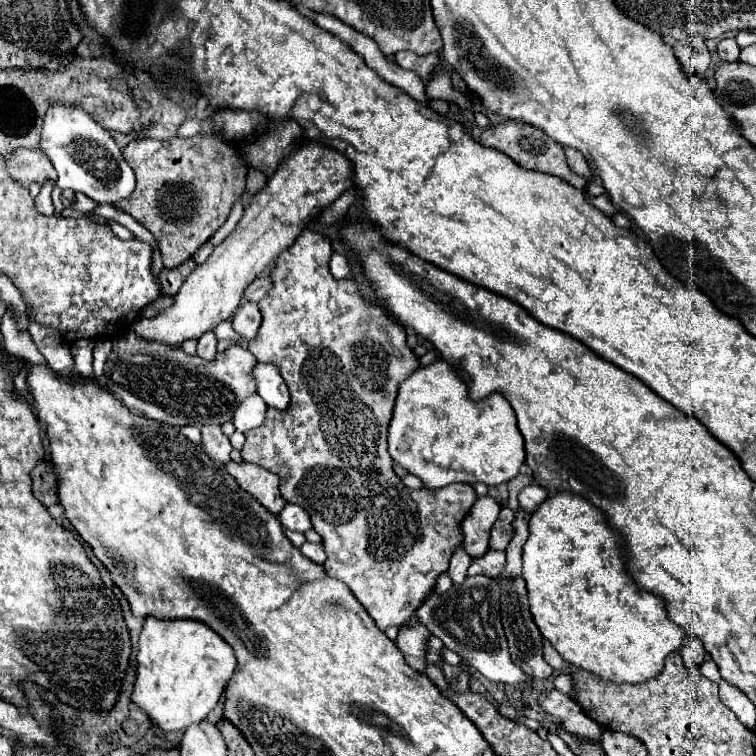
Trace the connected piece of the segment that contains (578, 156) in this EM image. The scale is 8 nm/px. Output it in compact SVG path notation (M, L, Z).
M564 147L564 153L568 157L568 165L570 165L572 171L576 171L578 175L584 175L588 179L592 177L592 171L590 171L590 167L588 167L588 163L586 163L586 159L584 159L584 155L580 151L570 149L570 147Z

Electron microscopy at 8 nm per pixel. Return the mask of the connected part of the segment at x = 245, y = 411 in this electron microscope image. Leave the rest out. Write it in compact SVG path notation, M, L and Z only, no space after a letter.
M256 393L256 395L250 395L248 399L244 399L244 401L240 403L240 407L238 407L236 413L234 413L232 423L234 423L236 431L246 433L246 431L250 431L250 429L260 427L260 425L264 423L264 415L266 415L266 403L264 403L264 399L260 399L260 395Z

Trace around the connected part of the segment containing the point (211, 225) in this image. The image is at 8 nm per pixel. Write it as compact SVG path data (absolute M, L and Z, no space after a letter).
M200 131L188 139L168 141L140 139L128 143L122 153L136 173L136 189L114 207L132 215L154 235L166 269L192 259L196 249L224 225L234 203L244 195L248 167L240 153L216 133Z

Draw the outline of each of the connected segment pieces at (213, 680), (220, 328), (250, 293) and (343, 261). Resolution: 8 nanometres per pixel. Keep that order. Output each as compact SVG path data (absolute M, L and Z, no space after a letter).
M148 617L144 623L136 661L136 679L130 699L166 733L200 723L216 707L236 667L232 647L204 623L160 621L154 617Z
M226 319L226 321L220 321L216 327L214 327L214 335L216 339L230 339L230 341L240 341L238 335L232 331L232 321Z
M262 275L262 277L258 277L252 285L246 287L244 297L246 297L246 301L260 301L270 289L272 289L272 281L270 281L270 277Z
M334 253L334 255L332 255L332 259L330 259L330 273L332 273L332 275L336 275L336 279L350 277L350 273L352 273L350 259L348 259L346 255Z

